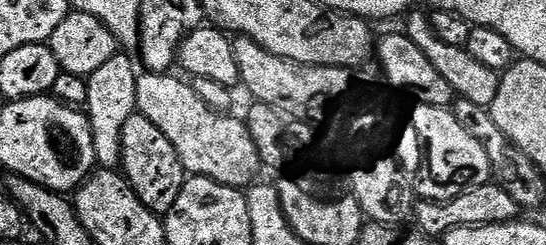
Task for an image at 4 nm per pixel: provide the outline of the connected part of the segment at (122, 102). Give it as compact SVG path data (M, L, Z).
M125 54L113 56L95 74L87 77L89 84L85 88L85 104L89 125L95 138L97 162L102 169L117 170L121 168L121 139L127 118L137 112L137 78L138 69L133 69L133 64Z

